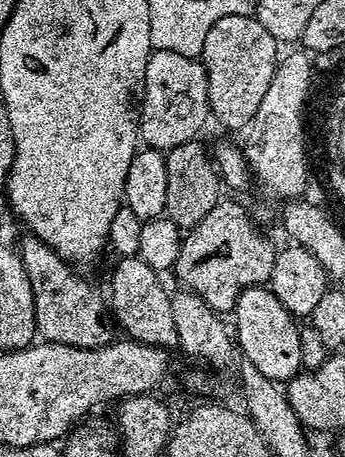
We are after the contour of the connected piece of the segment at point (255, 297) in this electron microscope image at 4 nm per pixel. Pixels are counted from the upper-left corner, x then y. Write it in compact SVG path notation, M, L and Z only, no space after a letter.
M259 285L242 291L239 300L236 301L234 317L234 338L238 343L239 353L241 350L242 358L254 364L254 368L258 368L263 376L275 384L284 384L301 373L301 327L297 319L290 312L286 312L282 304L278 304L278 296L274 296L271 290Z

